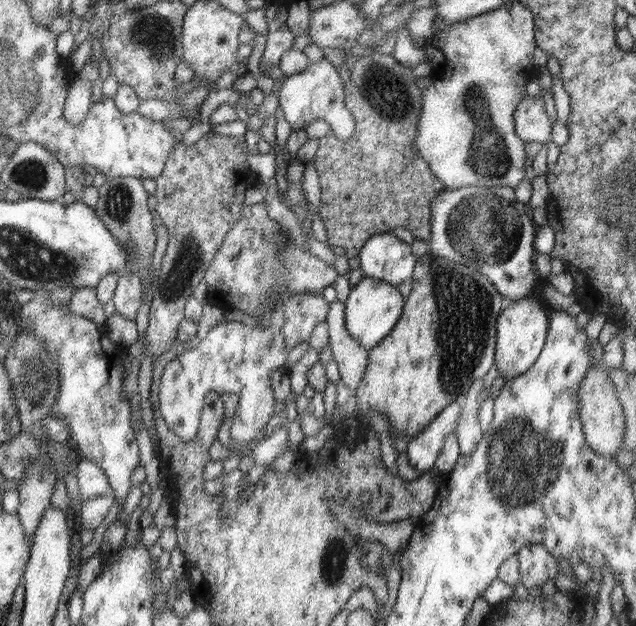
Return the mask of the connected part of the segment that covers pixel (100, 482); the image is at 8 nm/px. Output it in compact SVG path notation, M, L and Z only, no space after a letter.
M81 457L75 468L80 496L84 501L112 492L108 476L98 464Z

